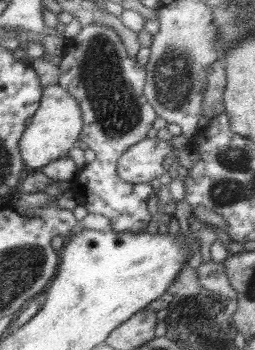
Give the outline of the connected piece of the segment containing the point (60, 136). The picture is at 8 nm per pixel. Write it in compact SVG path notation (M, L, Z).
M56 83L43 87L41 94L38 109L33 113L19 139L19 152L23 165L32 171L38 171L67 153L70 147L77 145L83 126L80 108L70 92Z

